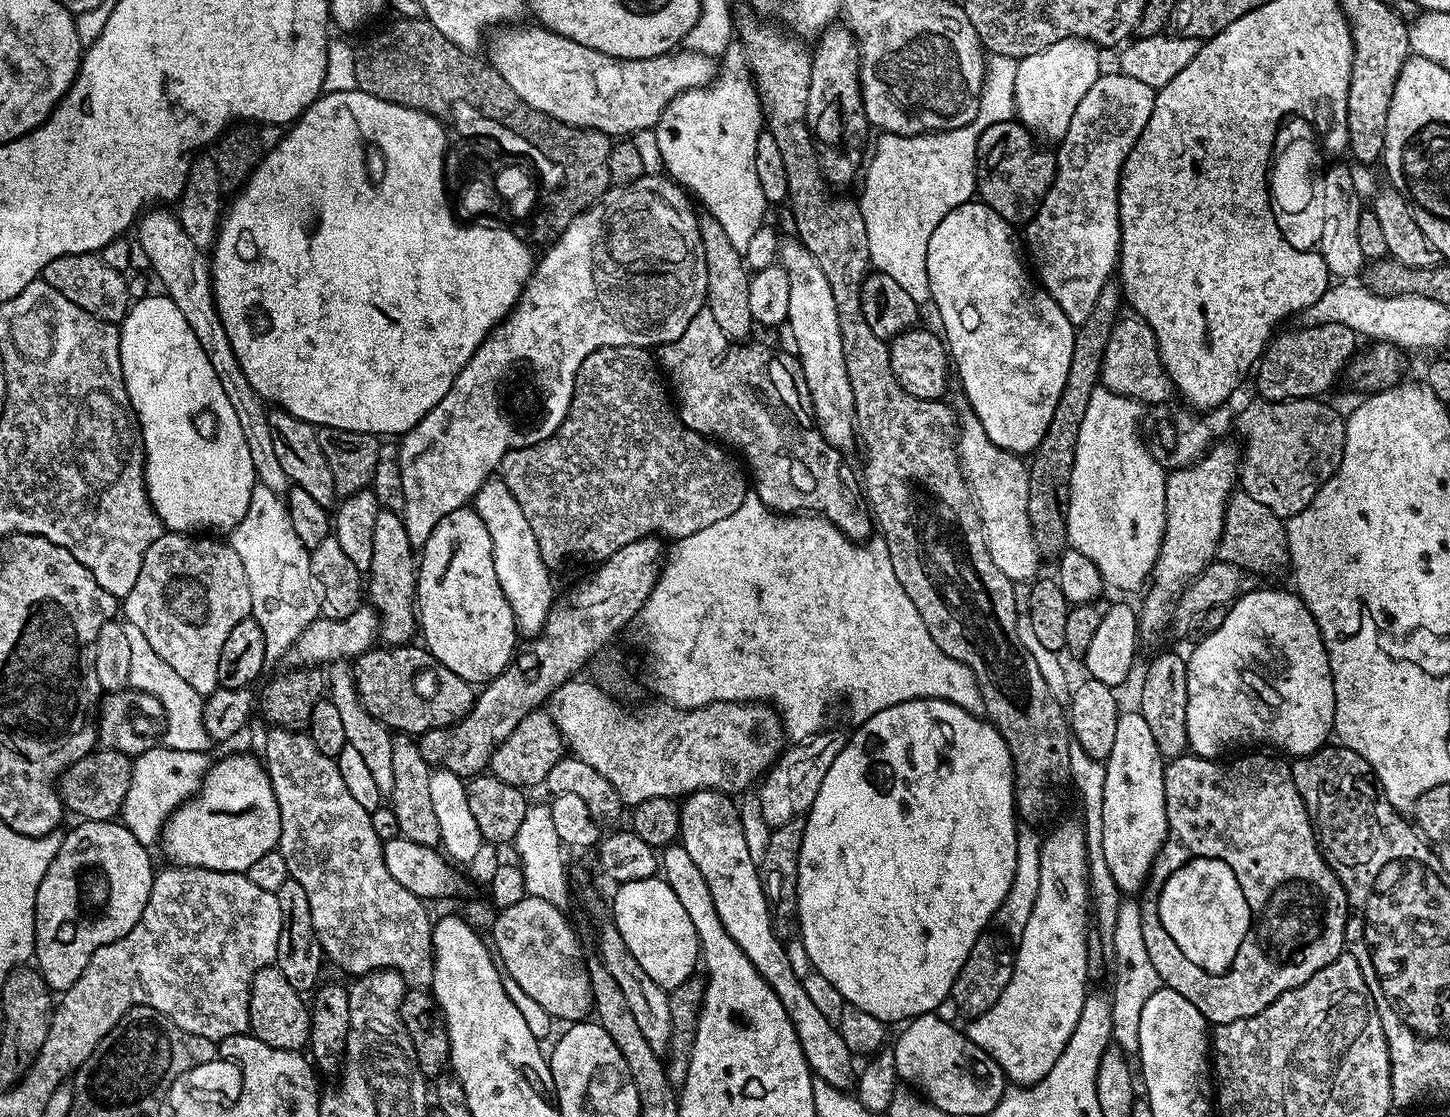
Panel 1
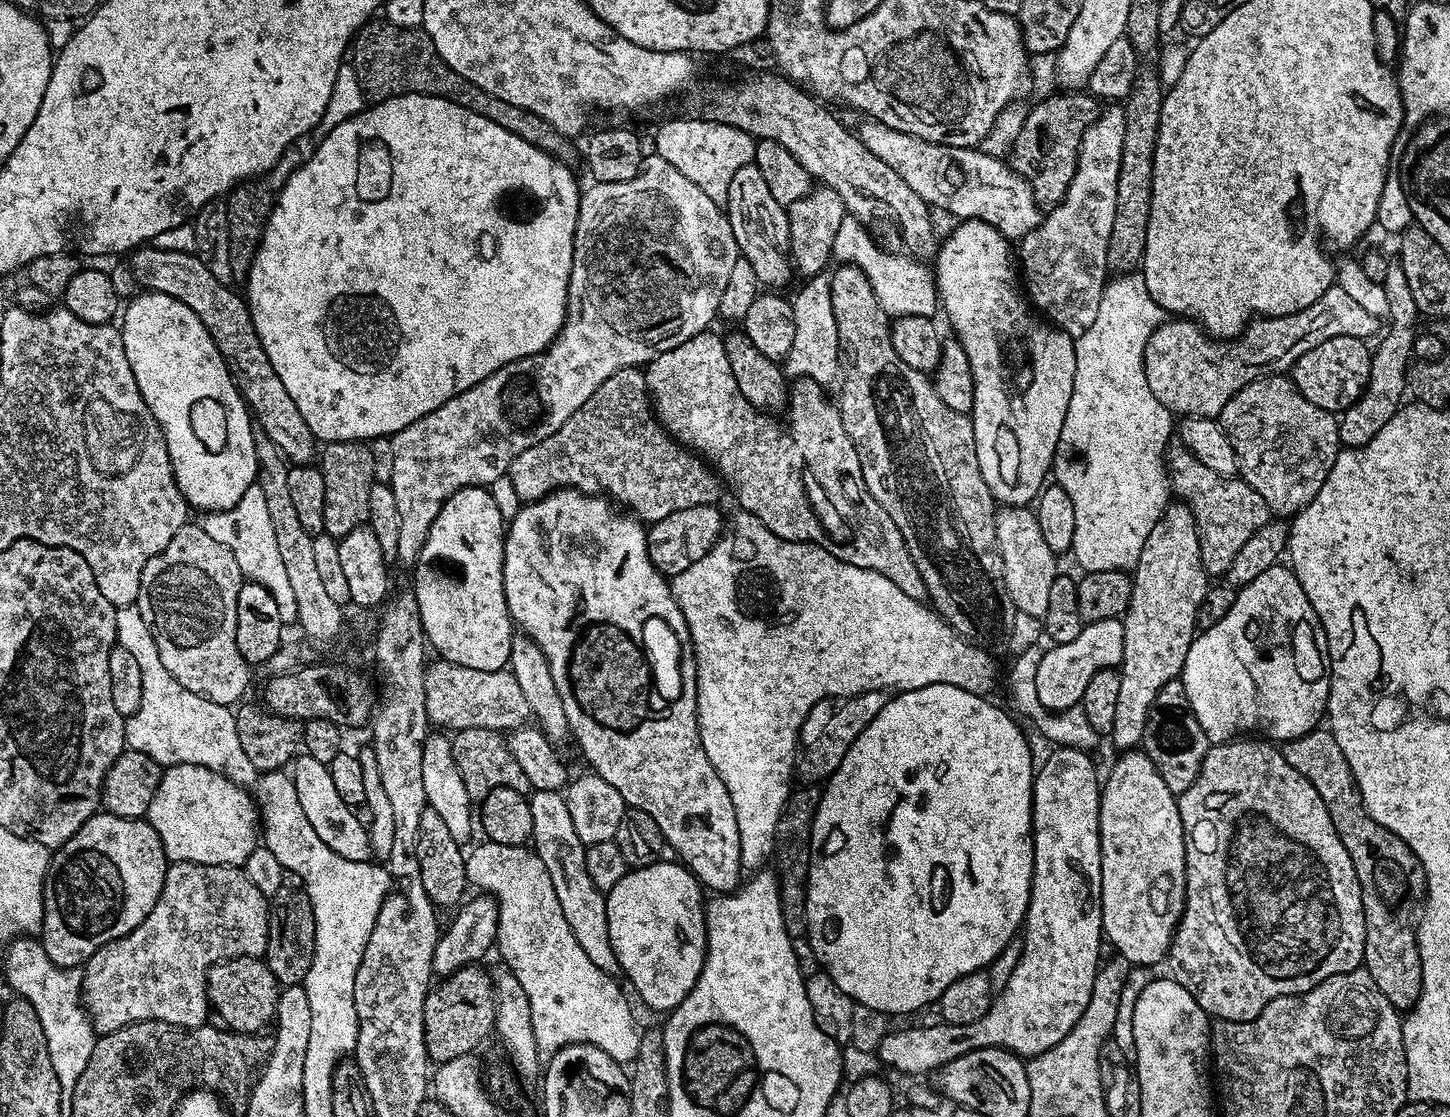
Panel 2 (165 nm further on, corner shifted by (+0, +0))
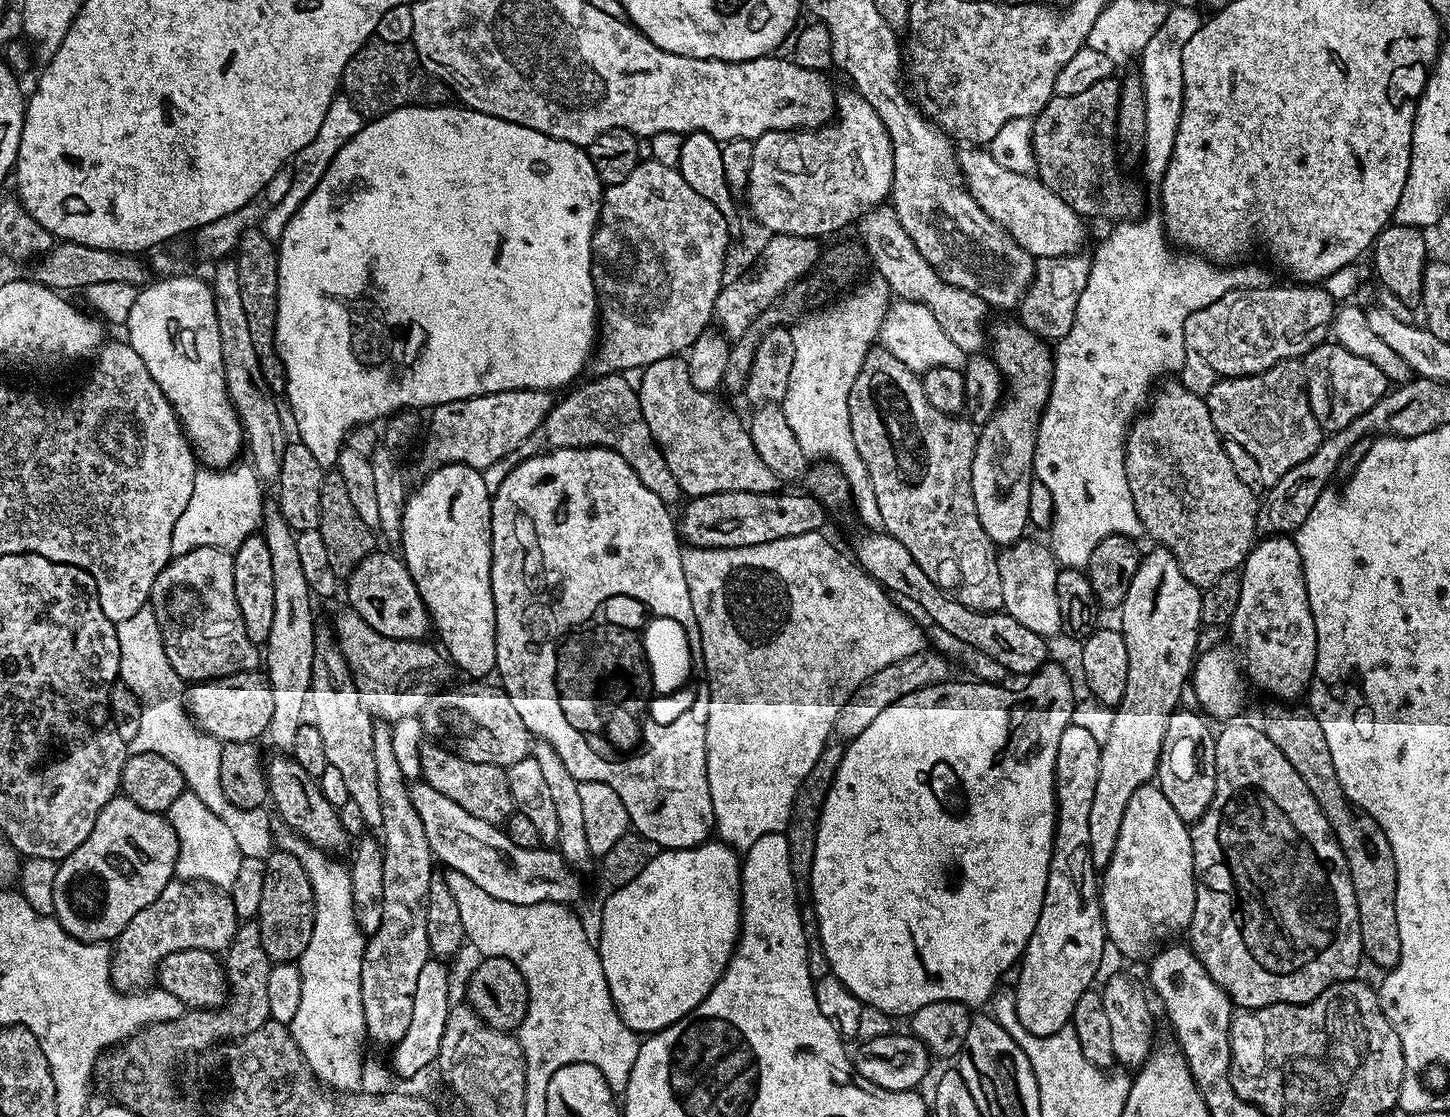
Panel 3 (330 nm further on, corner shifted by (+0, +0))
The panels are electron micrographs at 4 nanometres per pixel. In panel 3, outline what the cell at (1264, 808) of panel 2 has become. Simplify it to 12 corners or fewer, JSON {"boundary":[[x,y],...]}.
{"boundary":[[1263,727],[1216,738],[1190,947],[1237,1009],[1357,975],[1322,806]]}

